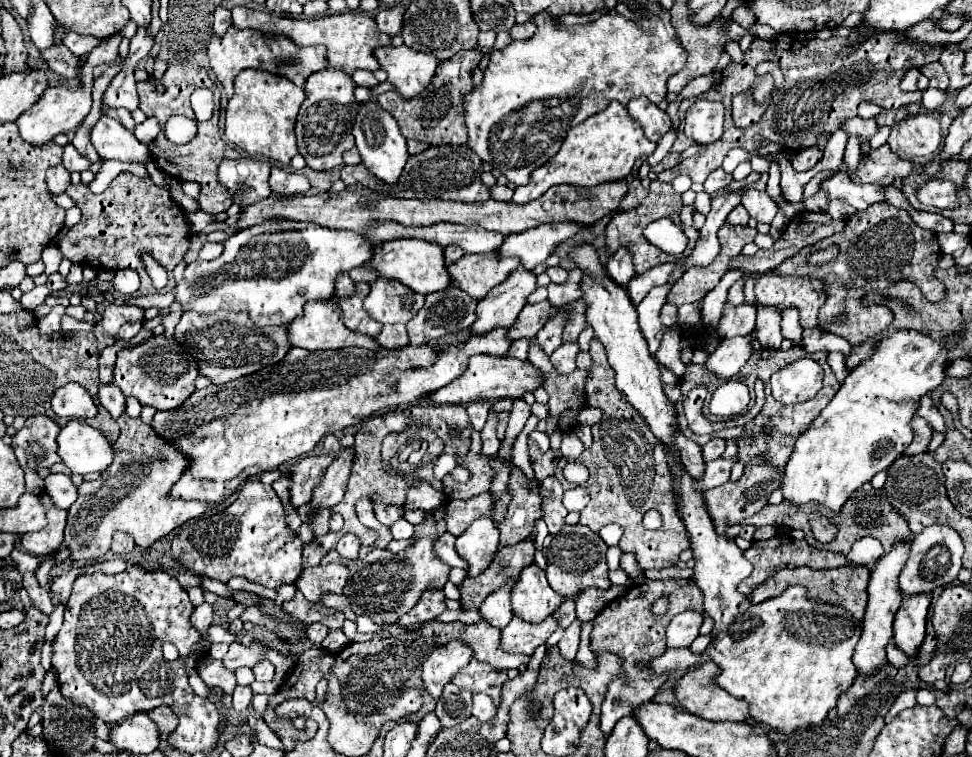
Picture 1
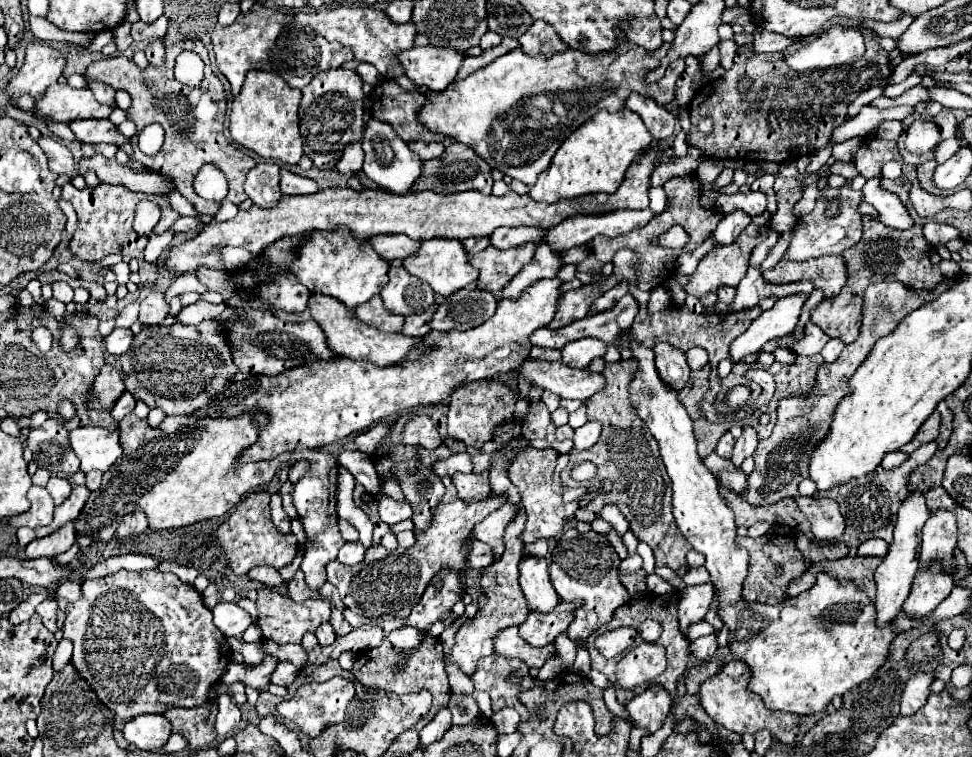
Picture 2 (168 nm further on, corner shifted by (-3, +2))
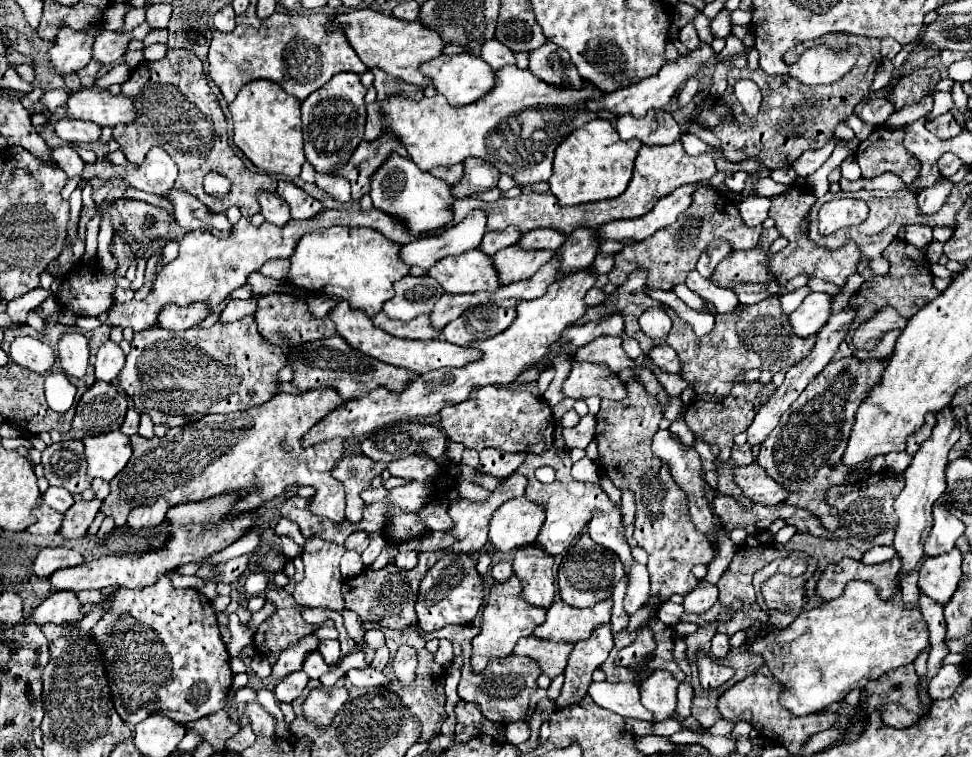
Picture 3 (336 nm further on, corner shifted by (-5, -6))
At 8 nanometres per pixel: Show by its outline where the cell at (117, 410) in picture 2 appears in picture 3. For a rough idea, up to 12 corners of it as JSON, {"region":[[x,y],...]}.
{"region":[[129,409],[121,433],[131,437],[139,427],[139,411]]}

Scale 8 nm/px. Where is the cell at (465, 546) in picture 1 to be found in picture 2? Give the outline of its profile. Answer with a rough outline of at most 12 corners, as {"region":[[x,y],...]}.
{"region":[[505,503],[477,523],[473,537],[493,547],[505,551],[503,533],[519,513]]}

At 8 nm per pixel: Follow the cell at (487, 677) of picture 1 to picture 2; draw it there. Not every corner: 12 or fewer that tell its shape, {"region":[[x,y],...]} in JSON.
{"region":[[479,659],[471,675],[491,695],[491,709],[514,708],[522,721],[529,711],[519,693],[533,687],[521,659]]}

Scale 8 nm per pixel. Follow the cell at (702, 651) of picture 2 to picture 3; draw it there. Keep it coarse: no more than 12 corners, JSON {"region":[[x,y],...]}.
{"region":[[717,633],[711,641],[711,655],[725,657],[729,635]]}

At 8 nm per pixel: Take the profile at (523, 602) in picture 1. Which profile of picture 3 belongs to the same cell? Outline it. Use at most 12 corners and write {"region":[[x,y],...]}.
{"region":[[537,545],[515,553],[523,599],[551,607],[553,557]]}

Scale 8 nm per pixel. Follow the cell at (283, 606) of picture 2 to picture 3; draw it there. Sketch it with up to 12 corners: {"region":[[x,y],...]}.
{"region":[[285,589],[265,597],[275,613],[257,627],[253,645],[273,665],[287,645],[313,633]]}

